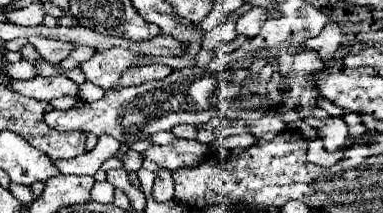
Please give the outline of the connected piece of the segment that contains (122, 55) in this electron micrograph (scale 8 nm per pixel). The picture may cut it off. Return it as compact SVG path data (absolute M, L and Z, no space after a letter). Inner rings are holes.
M113 47L107 51L97 51L89 61L81 63L79 67L85 71L87 79L95 85L99 85L103 91L115 87L121 79L121 73L125 69L133 67L137 59L145 57L143 53L135 53L133 49L125 47Z

